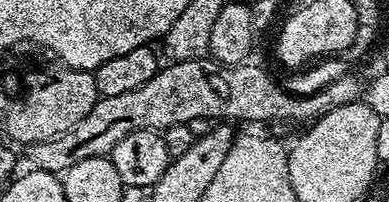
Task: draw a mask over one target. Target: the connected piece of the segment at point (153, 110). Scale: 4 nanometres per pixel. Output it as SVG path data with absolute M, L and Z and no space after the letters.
M213 58L189 59L179 63L171 62L163 66L140 89L132 89L128 93L119 93L117 97L101 97L96 105L84 117L82 123L78 123L68 133L60 133L51 139L36 141L25 148L26 155L30 158L29 166L35 171L52 171L61 173L76 165L76 161L106 155L120 141L132 131L155 131L161 133L172 125L181 123L197 124L197 119L287 119L290 123L302 123L309 125L315 119L332 113L332 109L340 109L340 105L359 102L364 95L363 80L358 80L354 73L349 73L324 85L318 92L311 95L296 95L287 91L262 67L257 67L254 61L247 61L237 65L216 63Z

